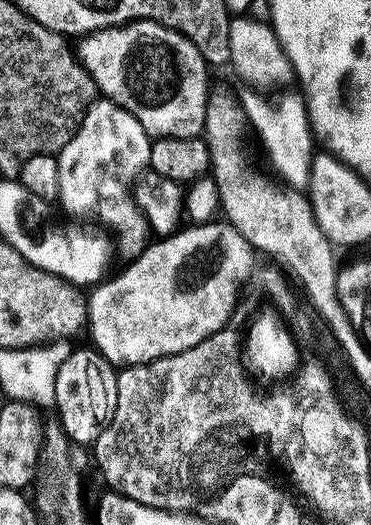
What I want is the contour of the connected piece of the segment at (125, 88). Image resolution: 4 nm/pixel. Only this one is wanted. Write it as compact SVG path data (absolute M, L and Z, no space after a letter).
M128 21L126 25L112 25L110 29L98 29L95 33L88 33L82 38L83 41L77 47L77 56L83 63L84 69L88 75L95 80L96 90L106 100L111 101L115 105L120 105L125 111L129 111L141 123L141 127L147 132L148 137L158 139L160 137L176 137L177 139L185 139L186 137L197 137L204 132L207 113L207 94L209 92L209 84L207 85L207 72L209 66L207 60L201 55L201 51L197 51L197 47L187 37L183 37L177 31L167 29L163 25L157 24L156 21Z

